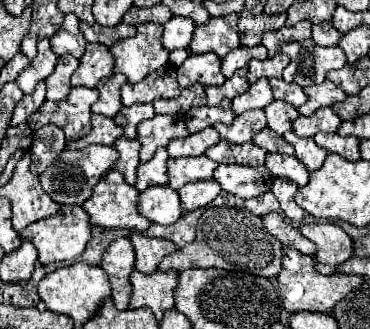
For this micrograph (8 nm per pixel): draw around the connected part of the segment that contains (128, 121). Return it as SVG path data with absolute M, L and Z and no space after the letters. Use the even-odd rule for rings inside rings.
M138 103L138 105L122 107L120 113L114 117L114 123L120 125L120 127L124 127L124 135L126 135L128 139L134 139L134 137L136 137L136 125L138 125L140 121L144 121L144 119L152 119L154 115L156 115L156 113L154 113L152 103L148 103L148 105Z

